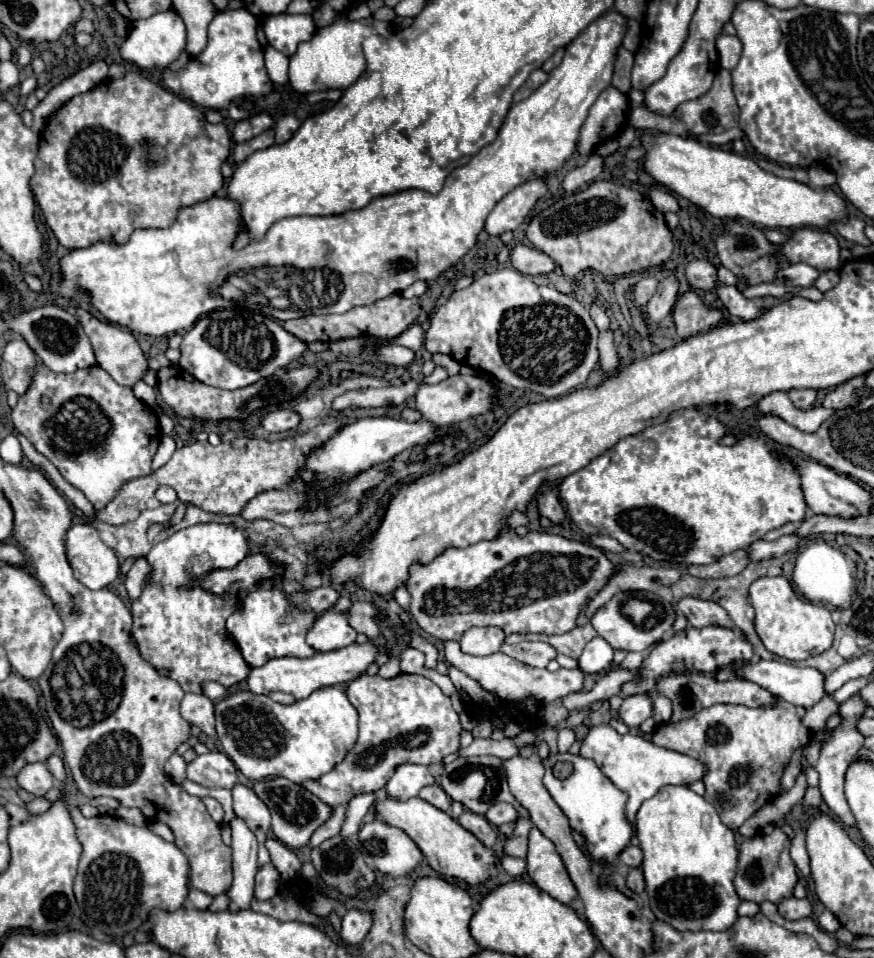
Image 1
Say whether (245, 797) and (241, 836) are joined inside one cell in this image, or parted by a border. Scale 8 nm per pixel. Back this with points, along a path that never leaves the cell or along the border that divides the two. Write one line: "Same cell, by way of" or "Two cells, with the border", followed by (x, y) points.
Two cells, with the border (235, 816), (245, 820), (248, 828), (256, 835), (259, 842), (259, 865)

